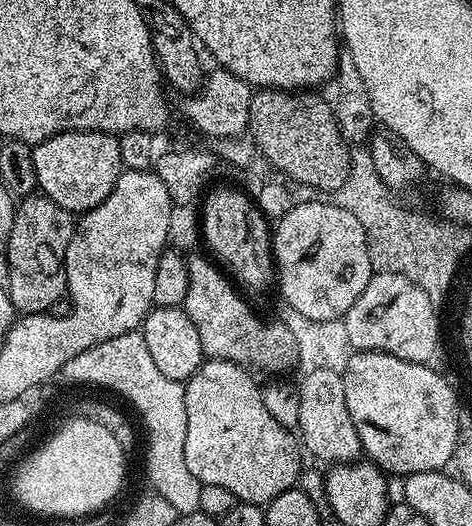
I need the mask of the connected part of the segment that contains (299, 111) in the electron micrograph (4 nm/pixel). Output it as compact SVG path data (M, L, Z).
M257 89L251 99L248 136L256 152L265 156L265 161L273 169L278 169L282 178L288 179L294 186L306 185L309 189L318 189L318 194L336 194L343 183L347 183L351 164L351 149L340 133L332 104L324 101L317 91L286 91L284 89Z

